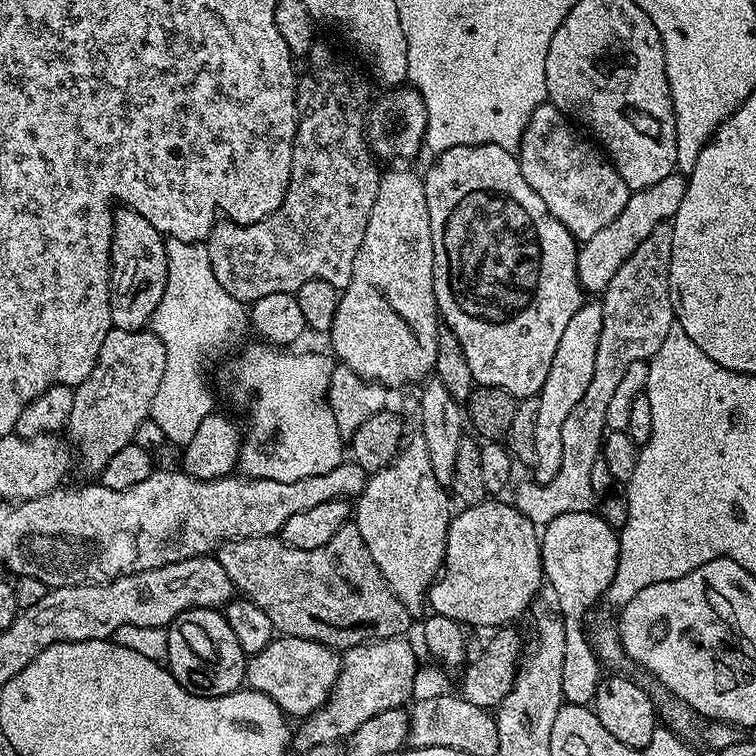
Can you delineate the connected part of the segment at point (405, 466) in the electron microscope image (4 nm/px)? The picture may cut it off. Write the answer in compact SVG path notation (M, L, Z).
M418 434L413 435L401 448L392 463L387 464L380 472L371 473L367 477L364 489L354 500L354 523L358 534L362 534L378 570L382 570L382 578L390 586L390 590L400 599L402 606L410 614L425 611L428 602L428 589L436 581L444 566L446 554L446 538L448 527L454 515L453 497L449 489L434 478L434 470L430 467L430 454L426 451L426 442Z

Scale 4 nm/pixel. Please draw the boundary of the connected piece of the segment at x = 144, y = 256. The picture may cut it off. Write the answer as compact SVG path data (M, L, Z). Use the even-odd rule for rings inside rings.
M120 206L112 218L112 273L110 282L110 318L113 328L138 332L149 327L158 302L166 290L168 255L165 237L133 208Z

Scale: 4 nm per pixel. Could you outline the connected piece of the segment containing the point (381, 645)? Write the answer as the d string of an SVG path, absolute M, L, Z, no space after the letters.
M404 638L373 640L343 649L335 688L319 710L303 717L301 724L304 725L297 732L295 729L291 747L302 754L319 744L347 741L348 736L366 722L366 718L374 718L374 714L382 714L391 708L405 707L418 680L416 652L406 641Z

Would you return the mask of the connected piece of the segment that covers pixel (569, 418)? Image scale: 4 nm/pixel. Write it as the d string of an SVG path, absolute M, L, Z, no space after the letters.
M671 223L660 224L650 230L650 238L642 241L638 250L634 250L634 254L622 262L618 274L610 278L602 294L602 338L598 338L598 354L594 357L594 378L590 378L586 394L582 394L574 410L566 414L566 422L562 426L562 466L558 466L558 474L554 474L549 484L527 482L515 485L514 506L526 518L530 518L532 524L545 526L560 514L570 511L593 511L596 495L594 486L590 486L590 473L594 462L602 454L610 398L622 374L626 374L630 367L630 362L651 360L674 327L672 287L668 281L673 246Z

